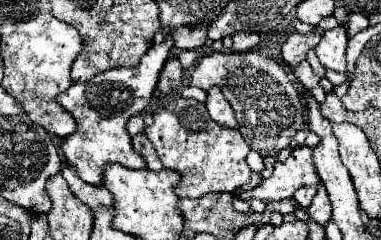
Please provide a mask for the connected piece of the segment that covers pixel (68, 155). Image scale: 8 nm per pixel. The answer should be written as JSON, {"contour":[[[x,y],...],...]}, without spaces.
{"contour":[[[167,36],[167,42],[153,44],[149,48],[149,52],[141,58],[141,64],[137,68],[117,68],[105,74],[97,74],[97,78],[91,78],[89,82],[71,84],[69,90],[61,92],[55,98],[57,104],[71,112],[77,122],[77,130],[63,138],[61,150],[69,166],[73,166],[79,178],[87,184],[101,184],[103,166],[113,162],[125,168],[145,168],[145,160],[131,146],[131,136],[127,134],[125,124],[133,114],[143,112],[149,106],[161,66],[167,62],[171,48],[173,40],[171,36]]]}

